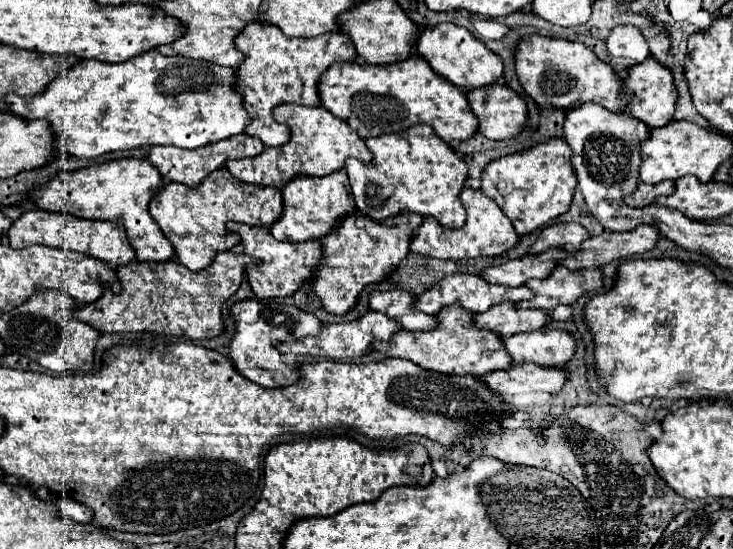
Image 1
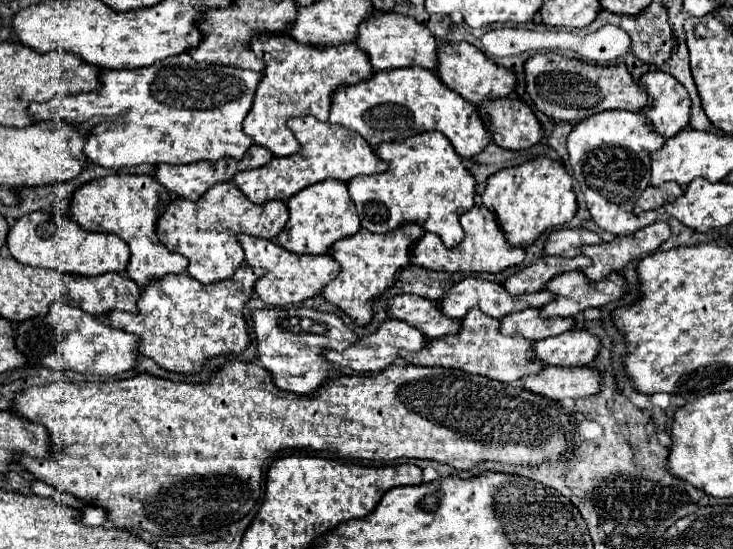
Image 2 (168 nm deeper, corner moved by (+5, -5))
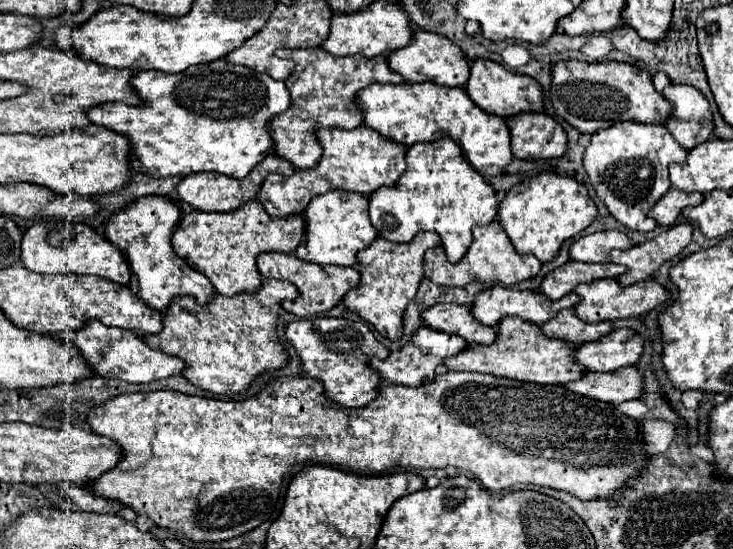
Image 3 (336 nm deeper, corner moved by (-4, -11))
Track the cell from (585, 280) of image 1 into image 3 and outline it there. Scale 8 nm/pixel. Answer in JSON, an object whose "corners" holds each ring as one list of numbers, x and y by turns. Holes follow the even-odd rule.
{"corners":[[615,278,597,280,597,284,581,284,581,288,575,288,575,292,581,296,581,302,575,306,575,312,577,316,581,316,581,320,589,320,589,322,623,320,623,318,641,316,651,312,657,306,663,306,669,300,669,290,663,288,655,278,627,288,623,288]]}

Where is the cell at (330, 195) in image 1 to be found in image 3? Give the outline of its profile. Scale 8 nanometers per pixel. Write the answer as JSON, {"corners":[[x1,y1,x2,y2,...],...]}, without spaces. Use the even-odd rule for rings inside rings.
{"corners":[[327,192,309,202,305,216,305,240,297,248,295,256,305,262,315,264,337,264,337,266,355,266,357,252,367,248,379,232,369,220,369,198,357,196,355,192]]}

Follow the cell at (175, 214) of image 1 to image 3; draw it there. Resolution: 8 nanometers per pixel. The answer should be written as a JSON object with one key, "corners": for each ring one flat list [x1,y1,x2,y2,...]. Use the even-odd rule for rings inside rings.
{"corners":[[251,200,237,212,229,212,229,214,227,212,213,214,213,212,199,212,199,210,185,214,173,232,171,244,177,252,177,256,181,256,187,264,191,264,195,270,199,270,201,274,205,274,211,280,217,294,235,296,235,294,255,294,261,288,263,280,261,280,261,274,257,268,259,254,263,254,263,252,291,254,301,244,303,236,305,236,305,218,303,216,287,216,285,220,277,220,265,212,265,208,259,204,259,200]]}

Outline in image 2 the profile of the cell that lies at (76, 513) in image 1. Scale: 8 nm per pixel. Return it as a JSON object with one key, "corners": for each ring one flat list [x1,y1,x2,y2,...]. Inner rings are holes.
{"corners":[[86,506,82,510,82,524,86,524,86,526,102,526,104,522,106,522,106,512,102,508]]}

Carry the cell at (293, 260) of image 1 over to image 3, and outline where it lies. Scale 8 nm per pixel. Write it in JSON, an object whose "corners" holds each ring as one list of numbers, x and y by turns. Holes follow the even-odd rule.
{"corners":[[277,252,261,254,257,260,257,266,259,266,259,272,263,274,263,278,285,280,299,288,299,298,295,302,283,302,283,308,299,318,313,318,321,312,329,312,331,308,335,308,341,302,345,292,349,292,351,288,355,288,359,284,359,278,361,278,361,274,355,268,305,264,303,260,297,260,293,254,277,254]]}

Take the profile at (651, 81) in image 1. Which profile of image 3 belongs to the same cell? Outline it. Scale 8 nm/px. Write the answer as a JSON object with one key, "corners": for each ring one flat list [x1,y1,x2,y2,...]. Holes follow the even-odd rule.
{"corners":[[671,84,663,90,663,96,673,104,671,118,665,122,667,130,673,134,673,138,687,150,693,150,697,144,707,142,713,136,713,114,709,108,707,98,693,86,681,86,681,84]]}

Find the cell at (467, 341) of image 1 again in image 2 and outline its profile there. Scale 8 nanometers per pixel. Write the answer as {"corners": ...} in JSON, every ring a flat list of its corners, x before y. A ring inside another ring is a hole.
{"corners":[[472,308,460,320,460,330,456,334,428,340,426,346,414,354,400,352,402,354,400,358,406,360,408,364,416,364,416,366,458,368,458,370,464,370,468,374,480,374,480,376,486,376,486,378,498,380,498,382,516,382,522,376,538,372,544,364,536,362,532,358,532,350,528,350,528,346,532,346,532,342,528,342,526,338,502,336,498,332,498,326,500,326,498,320,486,316,478,308]]}

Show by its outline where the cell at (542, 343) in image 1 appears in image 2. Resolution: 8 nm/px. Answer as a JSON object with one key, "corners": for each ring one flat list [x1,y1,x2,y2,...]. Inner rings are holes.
{"corners":[[570,330,532,344,534,356,554,366,586,366,598,352,598,338,586,330]]}

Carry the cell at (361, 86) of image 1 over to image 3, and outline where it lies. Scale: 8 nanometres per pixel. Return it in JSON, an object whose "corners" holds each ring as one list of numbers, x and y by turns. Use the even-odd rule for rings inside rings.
{"corners":[[419,82,419,84,371,84,369,88,363,88,359,92,359,104,361,104,361,114,363,114,363,122,369,128,375,128,377,132,381,132,385,138,391,138,403,146,411,146,417,142,433,142,439,138,453,138,465,152,465,156,469,158,469,162,473,164,473,168,481,174,481,176,499,176,505,172,507,164,513,160,511,154,511,132,509,126,503,118,493,116,489,112,483,112,463,88,449,88,449,86,439,86,433,82]]}

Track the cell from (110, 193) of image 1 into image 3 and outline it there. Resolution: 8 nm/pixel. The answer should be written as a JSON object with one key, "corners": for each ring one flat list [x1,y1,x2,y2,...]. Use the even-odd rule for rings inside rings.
{"corners":[[145,196,117,212,105,224,105,238,121,248,121,252,127,256,131,272,137,278,137,296,141,296,147,306,163,314,179,296,191,296,201,306,215,296,215,288,209,278,181,260,171,246,171,234,179,222,179,216,179,206,173,200,165,196]]}

